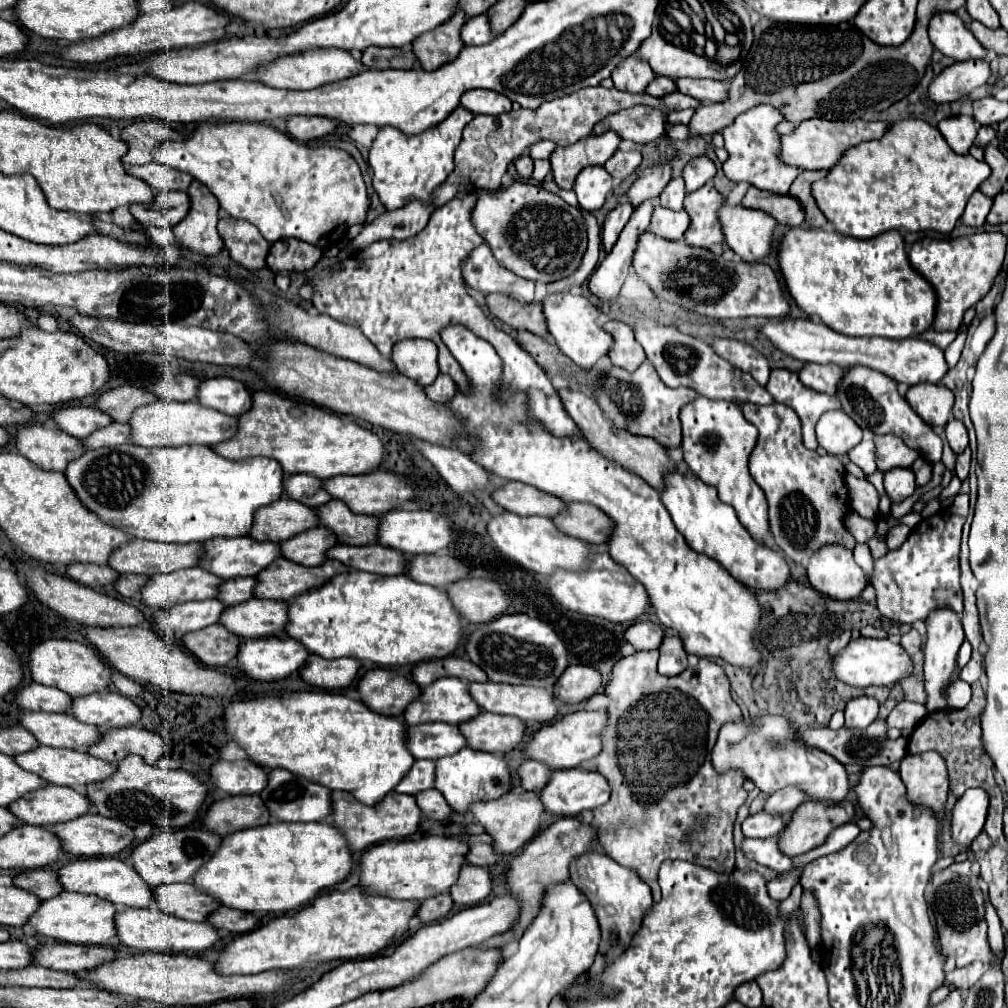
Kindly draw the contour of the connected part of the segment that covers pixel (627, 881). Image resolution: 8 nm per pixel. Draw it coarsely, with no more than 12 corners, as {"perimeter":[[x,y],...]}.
{"perimeter":[[587,850],[571,882],[589,894],[609,964],[629,946],[651,890],[633,868]]}

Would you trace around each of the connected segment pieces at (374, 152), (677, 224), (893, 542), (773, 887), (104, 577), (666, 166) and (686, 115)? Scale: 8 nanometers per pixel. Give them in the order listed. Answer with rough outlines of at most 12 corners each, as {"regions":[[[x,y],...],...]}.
{"regions":[[[455,108],[417,136],[379,130],[373,188],[385,210],[431,202],[473,114]],[[655,206],[649,230],[665,240],[681,240],[689,228],[685,210]],[[897,524],[887,532],[889,550],[907,540],[909,530],[905,524]],[[801,870],[767,882],[767,892],[777,902],[791,894]],[[73,562],[67,576],[85,586],[109,586],[119,576],[109,566]],[[669,162],[653,166],[651,174],[637,178],[627,198],[637,208],[657,200],[669,180]],[[693,108],[673,110],[667,120],[671,124],[689,124]]]}

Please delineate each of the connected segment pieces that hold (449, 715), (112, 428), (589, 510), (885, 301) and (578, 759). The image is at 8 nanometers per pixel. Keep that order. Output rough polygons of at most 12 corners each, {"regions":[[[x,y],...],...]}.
{"regions":[[[439,678],[407,706],[409,726],[461,724],[479,706],[467,682]],[[109,424],[83,438],[85,450],[119,446],[129,438],[127,424]],[[569,502],[553,524],[587,544],[609,540],[613,522],[597,506]],[[789,228],[795,304],[847,336],[913,338],[935,292],[897,230]],[[607,710],[541,726],[523,756],[577,768],[601,750]]]}

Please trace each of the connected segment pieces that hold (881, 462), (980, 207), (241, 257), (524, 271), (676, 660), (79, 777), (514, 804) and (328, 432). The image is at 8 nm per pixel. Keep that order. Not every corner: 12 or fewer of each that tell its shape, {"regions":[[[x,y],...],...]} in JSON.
{"regions":[[[875,436],[877,468],[909,468],[919,452],[901,438]],[[979,190],[969,198],[965,214],[967,226],[983,226],[993,204]],[[221,218],[217,230],[237,264],[265,266],[269,242],[255,226]],[[525,182],[477,196],[473,224],[505,268],[557,282],[587,226]],[[677,636],[659,646],[659,674],[675,676],[687,668]],[[37,746],[13,760],[55,786],[107,778],[87,752]],[[535,792],[475,802],[473,824],[495,854],[515,854],[539,830]],[[253,392],[231,460],[265,456],[321,480],[381,464],[375,434],[329,410]]]}

